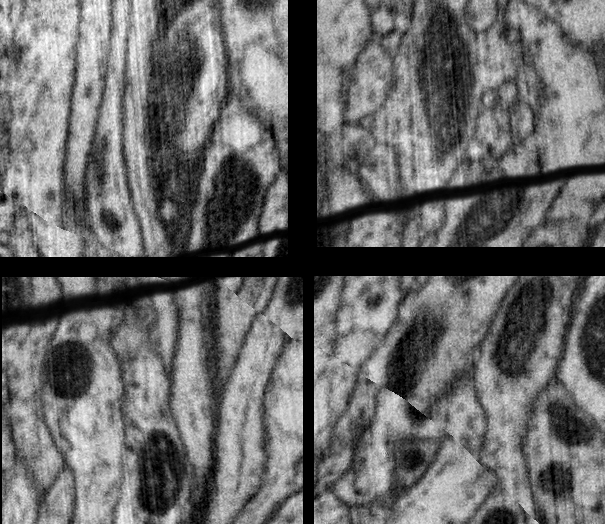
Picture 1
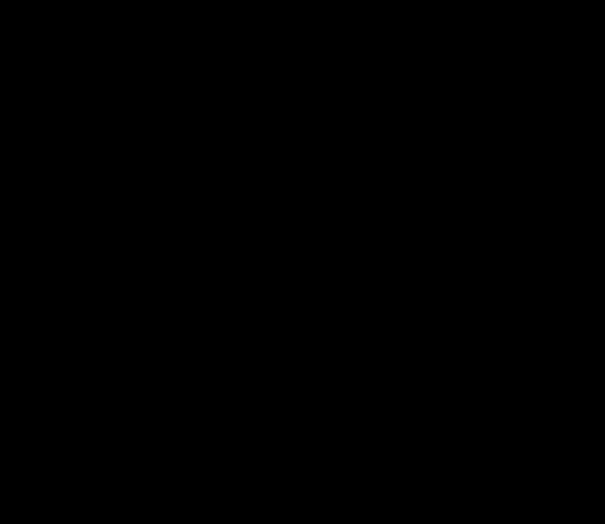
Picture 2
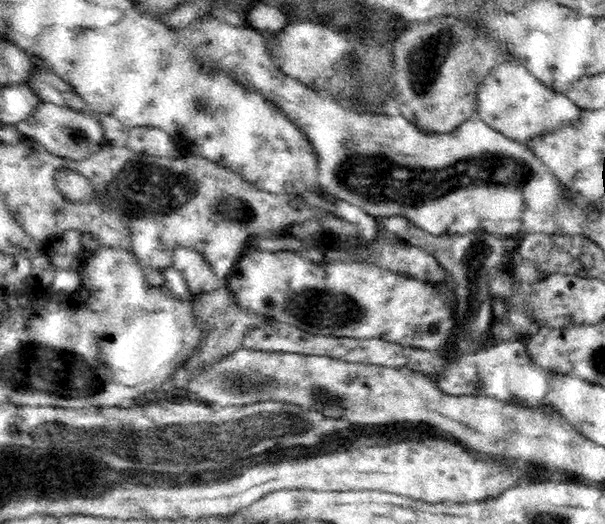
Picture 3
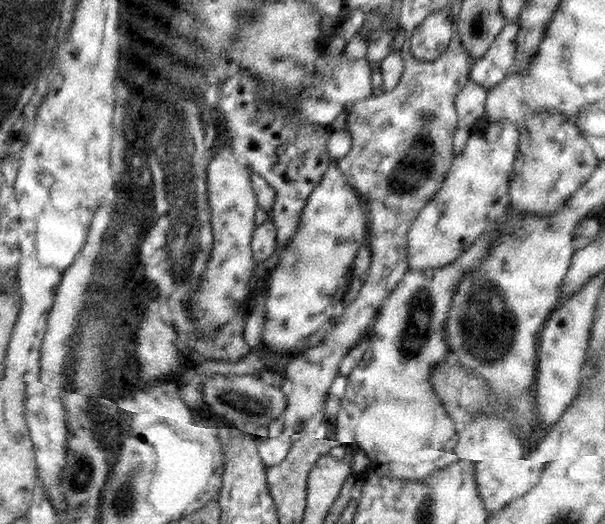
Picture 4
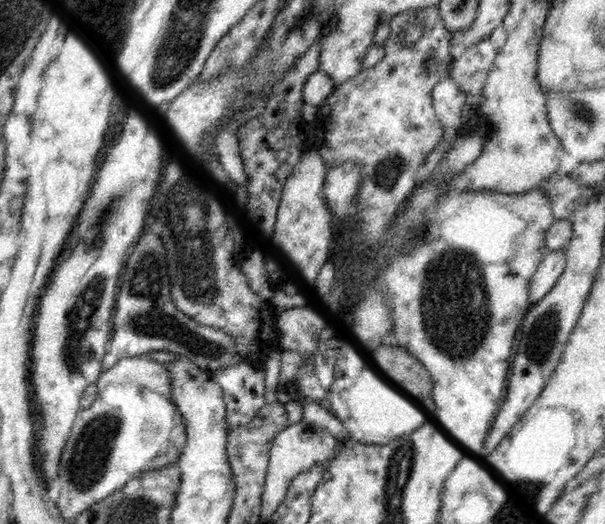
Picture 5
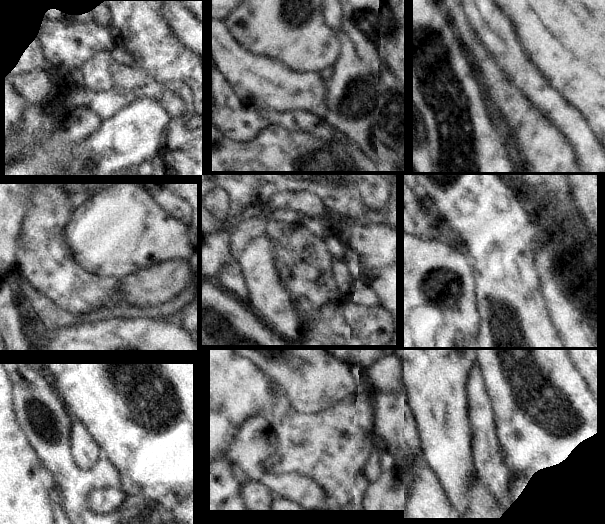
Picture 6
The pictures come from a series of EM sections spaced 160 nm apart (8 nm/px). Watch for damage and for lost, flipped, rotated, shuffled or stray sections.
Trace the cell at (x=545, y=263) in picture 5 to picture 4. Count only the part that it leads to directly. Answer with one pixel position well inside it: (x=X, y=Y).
(x=598, y=255)

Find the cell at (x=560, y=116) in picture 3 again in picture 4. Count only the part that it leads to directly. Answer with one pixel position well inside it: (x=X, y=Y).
(x=489, y=450)

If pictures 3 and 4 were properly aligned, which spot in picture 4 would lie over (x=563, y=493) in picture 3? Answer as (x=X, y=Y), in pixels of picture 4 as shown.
(x=110, y=490)

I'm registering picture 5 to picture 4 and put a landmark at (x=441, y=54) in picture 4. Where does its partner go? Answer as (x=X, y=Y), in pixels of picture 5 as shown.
(x=423, y=45)

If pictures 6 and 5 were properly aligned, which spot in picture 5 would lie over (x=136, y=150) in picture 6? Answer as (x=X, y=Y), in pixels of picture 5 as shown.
(x=322, y=437)

